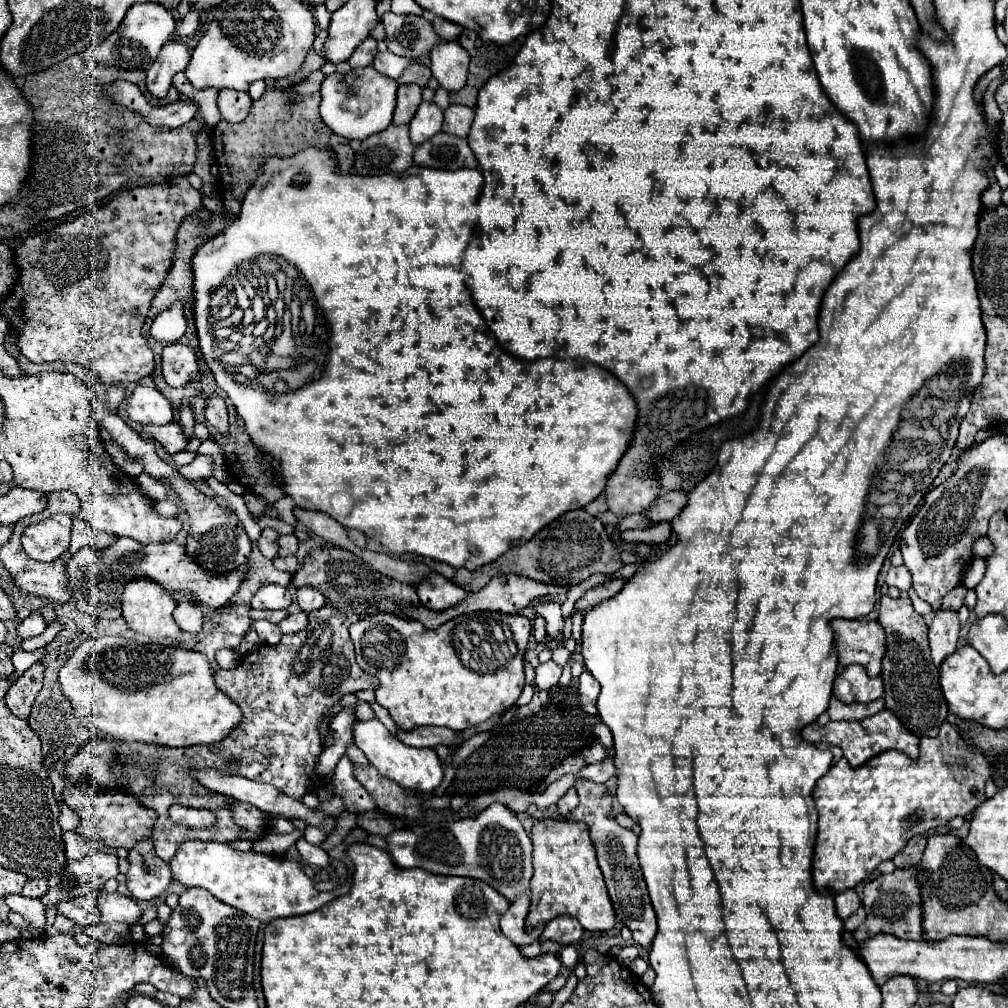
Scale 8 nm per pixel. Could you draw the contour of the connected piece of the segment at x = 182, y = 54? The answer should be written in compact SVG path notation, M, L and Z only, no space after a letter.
M182 40L166 42L160 50L156 62L146 72L146 88L154 98L164 98L172 86L174 74L182 72L188 66L190 48Z

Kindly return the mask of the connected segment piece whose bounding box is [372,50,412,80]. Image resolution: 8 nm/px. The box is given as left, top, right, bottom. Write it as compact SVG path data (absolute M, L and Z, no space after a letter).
M388 50L386 52L378 52L374 56L374 62L372 62L372 66L380 74L384 74L384 76L388 76L392 80L398 80L398 76L408 68L408 64L412 64L412 60L402 58L402 56L396 56L396 54L388 52Z

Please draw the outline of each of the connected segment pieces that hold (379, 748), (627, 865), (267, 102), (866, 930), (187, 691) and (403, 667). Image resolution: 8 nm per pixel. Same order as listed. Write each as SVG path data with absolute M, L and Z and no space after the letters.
M356 720L352 728L354 744L364 752L368 762L388 780L396 782L402 788L410 790L420 790L420 792L432 792L436 786L440 786L444 770L442 764L432 748L412 748L402 744L394 734L388 732L388 728L378 720Z
M582 778L582 780L574 782L574 788L580 796L580 804L566 818L572 822L588 824L590 840L596 848L598 866L604 874L604 882L606 882L614 912L622 920L622 924L632 932L632 940L638 946L648 948L656 936L656 914L654 914L654 908L650 904L650 896L648 896L648 890L646 890L646 884L642 878L642 868L640 868L638 856L636 856L638 838L632 830L618 826L618 822L610 816L612 796L610 796L606 784L596 784L592 780Z
M320 70L312 72L304 82L290 86L286 90L268 86L260 100L256 100L248 112L248 116L238 124L218 122L212 130L212 142L214 142L214 156L220 170L220 198L228 214L238 216L242 200L246 192L254 186L258 180L264 164L272 156L294 156L302 150L288 150L288 148L328 148L334 152L334 158L338 162L336 172L348 174L352 168L354 152L348 146L348 140L342 136L336 136L320 118L318 104L320 104L320 84L324 80L324 74Z
M916 866L894 870L892 874L882 874L864 886L862 904L866 908L866 922L860 924L852 934L858 942L868 940L874 934L892 934L904 940L922 940L922 904L920 904L920 884L916 880Z
M102 636L98 640L86 640L80 648L76 648L76 652L68 658L68 662L62 666L60 670L60 686L62 692L68 700L72 700L72 706L76 710L76 716L82 720L82 724L86 726L94 726L98 730L98 734L102 738L114 738L114 740L126 740L126 742L144 742L144 744L158 744L158 746L170 746L170 748L186 748L186 746L204 746L204 744L214 744L224 740L242 720L242 712L240 708L224 694L218 690L218 686L214 684L214 674L210 668L208 658L202 652L196 650L186 650L182 646L158 646L156 642L136 642L132 638L118 638L118 636Z
M480 612L450 620L436 630L424 628L416 620L406 620L396 614L372 614L350 626L350 636L356 648L358 666L378 678L376 700L384 706L398 728L412 730L418 726L442 726L450 730L466 730L510 708L522 694L524 670L522 658L530 638L530 620L520 614Z

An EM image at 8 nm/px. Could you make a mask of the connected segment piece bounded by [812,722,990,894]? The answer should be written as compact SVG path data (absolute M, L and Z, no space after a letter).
M948 722L940 728L940 732L938 732L936 738L922 738L922 740L920 740L920 758L918 758L918 760L910 760L906 754L902 754L902 752L898 752L898 750L886 750L886 752L882 752L880 756L868 760L862 768L852 768L852 766L842 758L838 764L834 764L834 766L828 770L828 774L826 774L822 780L816 782L816 786L814 786L814 790L812 790L812 792L814 792L814 794L812 794L814 806L816 806L816 810L818 810L818 838L816 838L816 846L814 846L814 858L812 858L812 882L814 882L814 888L816 888L816 890L828 890L828 892L834 892L834 894L844 892L844 890L850 890L850 888L856 888L856 884L860 884L864 878L868 878L870 874L878 868L880 862L892 860L898 852L902 852L902 848L906 846L906 842L908 842L912 836L924 834L924 832L928 832L930 828L946 826L952 818L956 818L956 816L966 816L966 814L974 812L974 808L978 808L978 806L986 800L986 796L984 796L984 784L986 784L988 778L990 778L990 768L988 768L988 762L986 762L984 754L980 754L978 750L968 748L966 742L962 740L962 736L958 734L958 730L956 730L952 724L948 724Z

